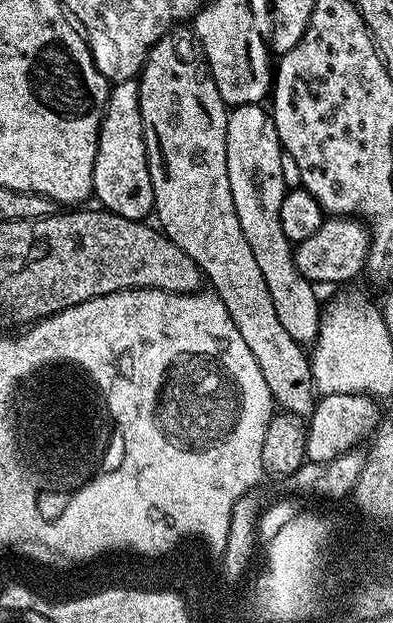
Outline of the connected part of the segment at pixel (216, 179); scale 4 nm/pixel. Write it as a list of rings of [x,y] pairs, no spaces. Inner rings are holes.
[[[176,26],[171,31],[165,33],[156,44],[147,51],[147,60],[143,63],[143,70],[139,73],[139,105],[141,106],[141,122],[143,123],[143,129],[145,130],[145,154],[147,155],[147,161],[149,162],[149,178],[153,181],[153,198],[155,199],[155,210],[153,213],[154,219],[157,221],[158,227],[161,229],[164,236],[169,237],[177,246],[181,246],[181,250],[185,250],[185,254],[189,254],[189,258],[193,258],[193,262],[196,266],[203,271],[206,283],[210,285],[219,301],[225,306],[225,310],[229,310],[229,318],[233,318],[233,326],[237,326],[237,334],[241,334],[241,338],[245,338],[245,346],[249,346],[249,350],[253,350],[253,358],[257,358],[257,366],[261,366],[261,374],[265,374],[265,382],[269,386],[271,391],[271,397],[276,402],[276,405],[282,411],[289,412],[293,416],[300,418],[310,417],[311,412],[314,410],[317,403],[317,385],[311,375],[311,362],[308,353],[305,351],[304,345],[299,344],[293,338],[289,338],[289,333],[285,331],[285,326],[281,326],[280,319],[277,318],[277,309],[273,306],[273,298],[269,294],[269,286],[265,286],[265,274],[261,274],[261,269],[257,267],[256,260],[253,259],[253,250],[249,250],[249,242],[245,242],[245,234],[241,234],[241,222],[237,222],[237,206],[233,206],[233,190],[229,190],[229,170],[227,169],[227,113],[229,111],[228,105],[224,104],[221,94],[217,90],[217,82],[213,82],[211,77],[211,71],[207,65],[207,59],[203,53],[203,47],[199,45],[199,40],[195,37],[194,31],[187,26]]]

